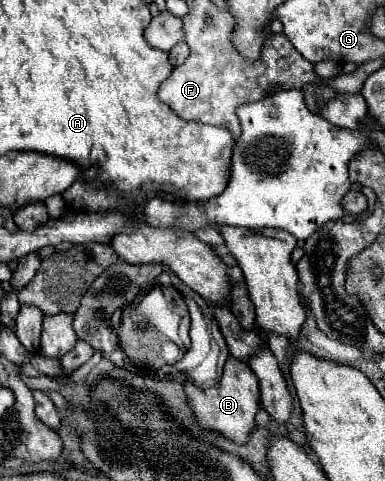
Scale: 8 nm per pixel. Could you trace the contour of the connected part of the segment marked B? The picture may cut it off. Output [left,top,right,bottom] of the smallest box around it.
[184,357,260,443]

